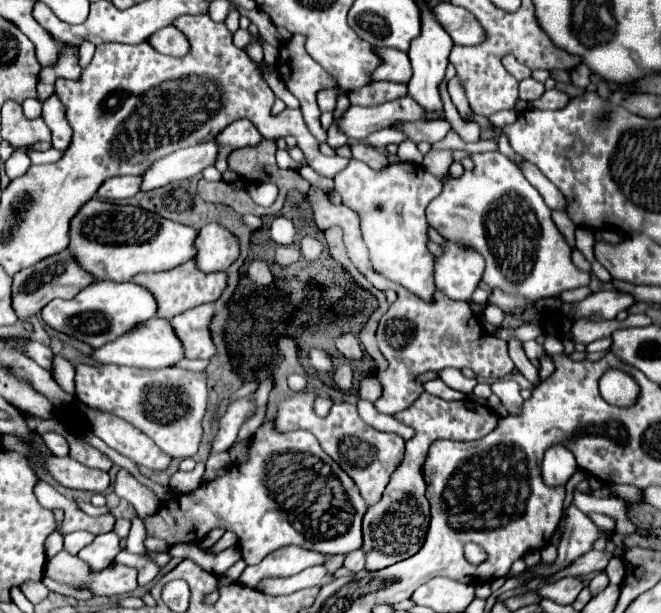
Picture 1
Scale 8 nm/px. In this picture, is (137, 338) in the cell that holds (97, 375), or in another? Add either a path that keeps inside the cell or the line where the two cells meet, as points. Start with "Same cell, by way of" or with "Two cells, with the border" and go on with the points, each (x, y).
Two cells, with the border (98, 365), (116, 364), (121, 366), (130, 366), (142, 369), (159, 369), (169, 366), (175, 366)

